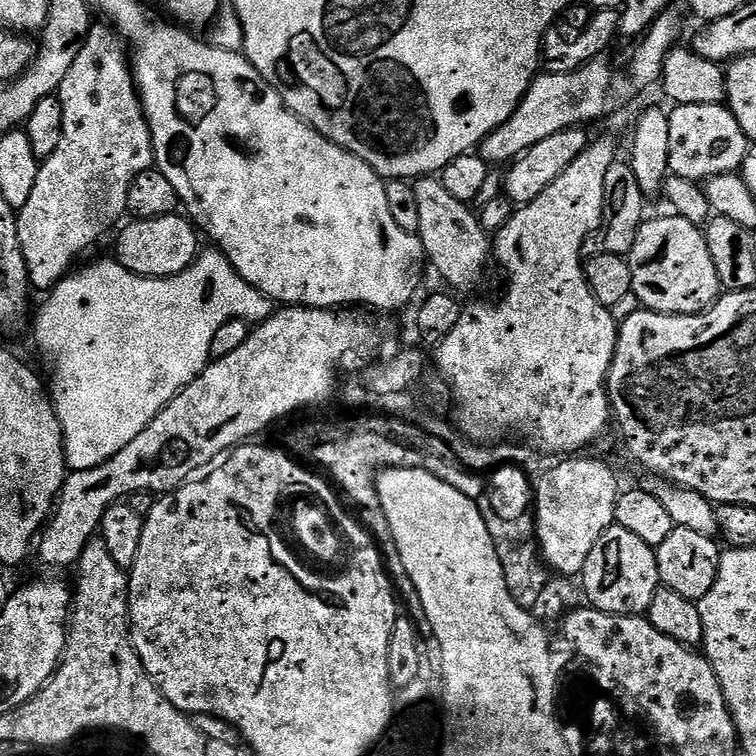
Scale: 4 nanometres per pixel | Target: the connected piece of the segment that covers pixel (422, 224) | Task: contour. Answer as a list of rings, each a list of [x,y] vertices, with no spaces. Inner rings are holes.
[[[419,177],[413,188],[418,207],[417,236],[423,244],[425,259],[455,291],[474,289],[492,258],[492,244],[488,233],[482,230],[479,215],[465,201],[454,198],[437,177]]]

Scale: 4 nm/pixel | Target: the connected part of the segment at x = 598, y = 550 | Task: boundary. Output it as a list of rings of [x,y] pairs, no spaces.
[[[613,523],[612,527],[602,534],[602,538],[594,542],[594,550],[590,550],[590,558],[586,558],[586,566],[582,573],[582,592],[591,607],[615,616],[644,616],[650,602],[654,602],[654,594],[661,587],[656,549],[642,542],[638,534],[630,534],[630,530]]]

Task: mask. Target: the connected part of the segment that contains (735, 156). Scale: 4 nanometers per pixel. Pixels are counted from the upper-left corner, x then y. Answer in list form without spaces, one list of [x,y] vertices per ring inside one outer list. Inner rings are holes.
[[[677,104],[668,112],[670,122],[669,173],[678,178],[707,182],[718,174],[743,169],[750,141],[738,126],[738,118],[724,104],[686,106]]]

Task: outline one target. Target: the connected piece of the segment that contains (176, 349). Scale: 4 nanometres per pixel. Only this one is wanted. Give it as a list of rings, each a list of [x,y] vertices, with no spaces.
[[[201,251],[189,268],[173,276],[139,276],[126,270],[114,258],[100,260],[97,264],[82,269],[81,272],[79,270],[73,271],[47,293],[48,301],[41,306],[40,313],[36,316],[36,344],[40,347],[41,354],[48,359],[49,366],[52,367],[50,395],[56,406],[56,417],[62,426],[62,434],[64,435],[64,463],[71,471],[81,472],[82,470],[90,470],[94,466],[102,466],[102,462],[114,458],[114,454],[118,454],[118,450],[122,450],[122,446],[130,446],[130,442],[134,442],[134,438],[138,438],[138,434],[142,434],[142,430],[146,430],[149,422],[182,389],[190,382],[194,382],[194,378],[201,376],[204,369],[208,367],[212,360],[210,342],[214,342],[215,332],[222,326],[226,326],[226,322],[247,320],[249,325],[255,326],[261,320],[268,319],[270,315],[268,297],[260,295],[260,291],[254,288],[250,282],[243,280],[238,274],[238,270],[234,270],[232,263],[225,258],[223,252],[211,251]]]

